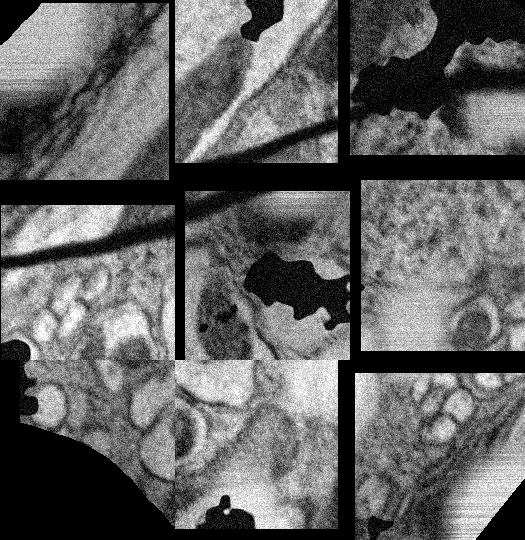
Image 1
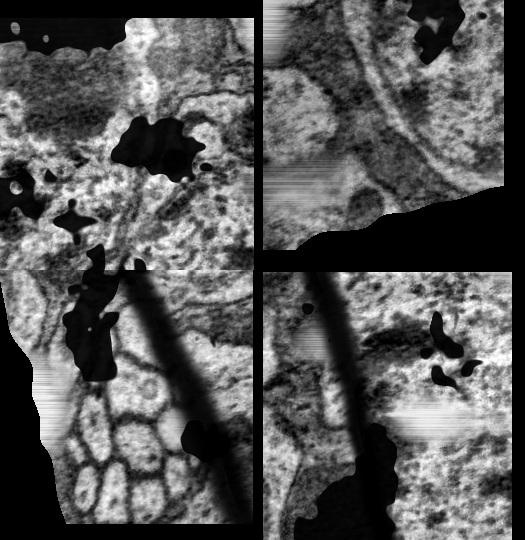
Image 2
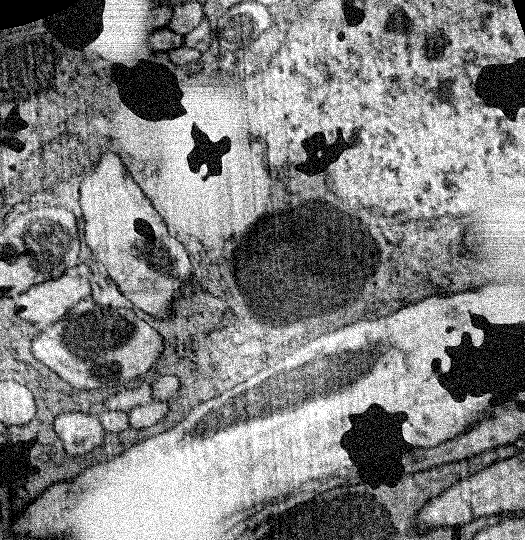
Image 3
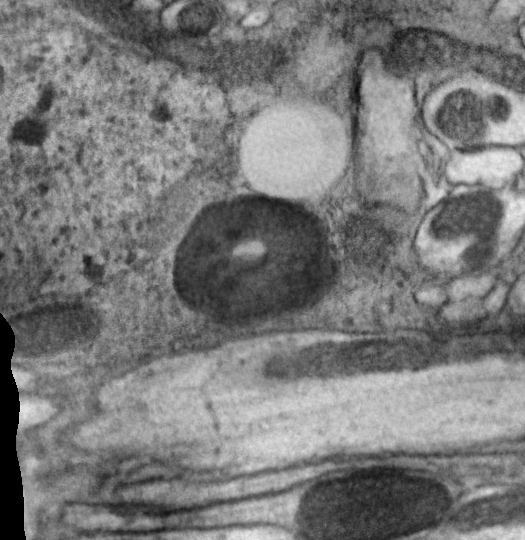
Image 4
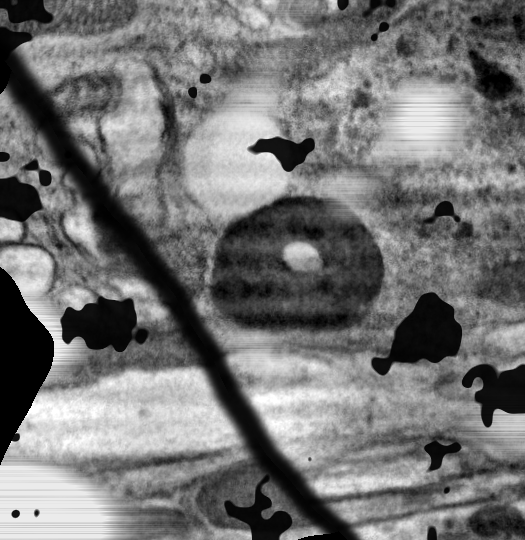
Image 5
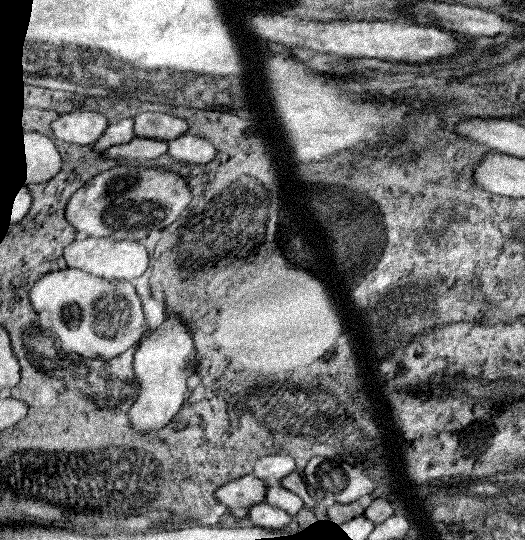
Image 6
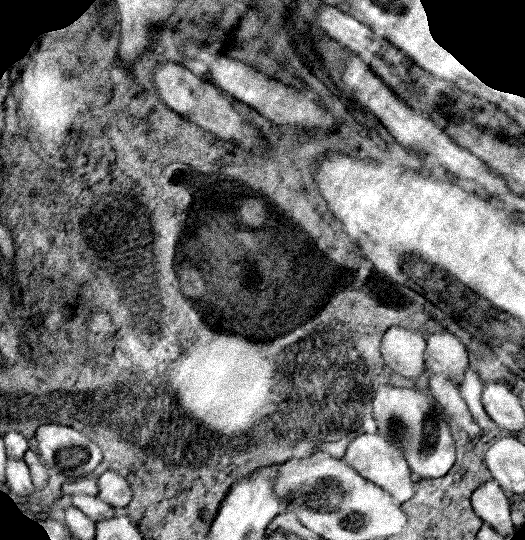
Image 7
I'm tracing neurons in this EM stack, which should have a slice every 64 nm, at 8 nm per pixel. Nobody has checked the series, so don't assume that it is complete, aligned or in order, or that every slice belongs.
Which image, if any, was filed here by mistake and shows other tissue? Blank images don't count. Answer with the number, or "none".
2

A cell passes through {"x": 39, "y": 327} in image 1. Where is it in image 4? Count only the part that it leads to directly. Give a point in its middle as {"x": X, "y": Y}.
{"x": 494, "y": 301}

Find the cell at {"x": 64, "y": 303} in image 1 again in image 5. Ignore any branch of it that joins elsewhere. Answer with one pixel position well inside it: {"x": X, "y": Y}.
{"x": 146, "y": 313}

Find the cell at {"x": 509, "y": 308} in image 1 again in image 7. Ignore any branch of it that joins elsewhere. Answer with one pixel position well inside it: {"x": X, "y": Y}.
{"x": 16, "y": 446}

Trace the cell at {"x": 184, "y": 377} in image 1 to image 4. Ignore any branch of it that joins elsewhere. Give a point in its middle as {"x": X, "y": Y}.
{"x": 388, "y": 133}

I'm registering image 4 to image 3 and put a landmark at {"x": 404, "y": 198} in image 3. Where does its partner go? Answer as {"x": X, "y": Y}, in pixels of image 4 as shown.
{"x": 130, "y": 251}

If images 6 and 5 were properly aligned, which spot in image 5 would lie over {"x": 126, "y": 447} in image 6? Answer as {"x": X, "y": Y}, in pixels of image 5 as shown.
{"x": 101, "y": 33}

